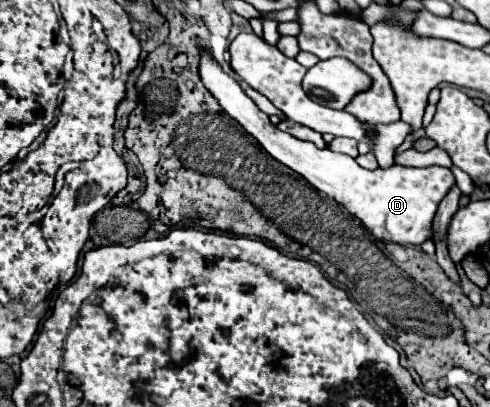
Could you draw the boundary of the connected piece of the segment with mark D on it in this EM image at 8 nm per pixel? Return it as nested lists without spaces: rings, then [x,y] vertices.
[[[203,52],[201,58],[201,80],[205,88],[219,100],[221,108],[235,118],[255,140],[281,164],[291,168],[293,172],[301,174],[313,188],[325,192],[335,202],[345,206],[355,218],[359,218],[365,228],[377,240],[391,240],[399,244],[413,244],[421,246],[425,240],[431,240],[433,232],[433,216],[437,212],[439,202],[455,184],[455,178],[449,168],[429,166],[429,168],[405,168],[393,164],[389,168],[365,170],[361,168],[351,156],[335,154],[329,148],[319,150],[315,144],[297,140],[285,132],[281,132],[275,124],[271,124],[269,116],[265,116],[253,100],[241,90],[241,86],[223,72],[223,68]]]

